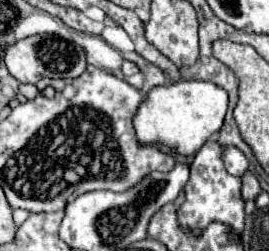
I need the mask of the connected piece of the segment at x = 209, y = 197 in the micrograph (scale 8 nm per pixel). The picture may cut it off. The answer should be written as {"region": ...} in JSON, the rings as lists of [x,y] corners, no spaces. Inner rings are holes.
{"region":[[[207,141],[191,163],[191,177],[185,185],[185,203],[179,207],[177,217],[183,227],[191,227],[195,231],[203,229],[211,221],[221,221],[231,225],[231,229],[241,235],[245,211],[243,211],[243,197],[241,197],[241,179],[233,177],[225,171],[221,161],[221,145],[217,141]]]}

